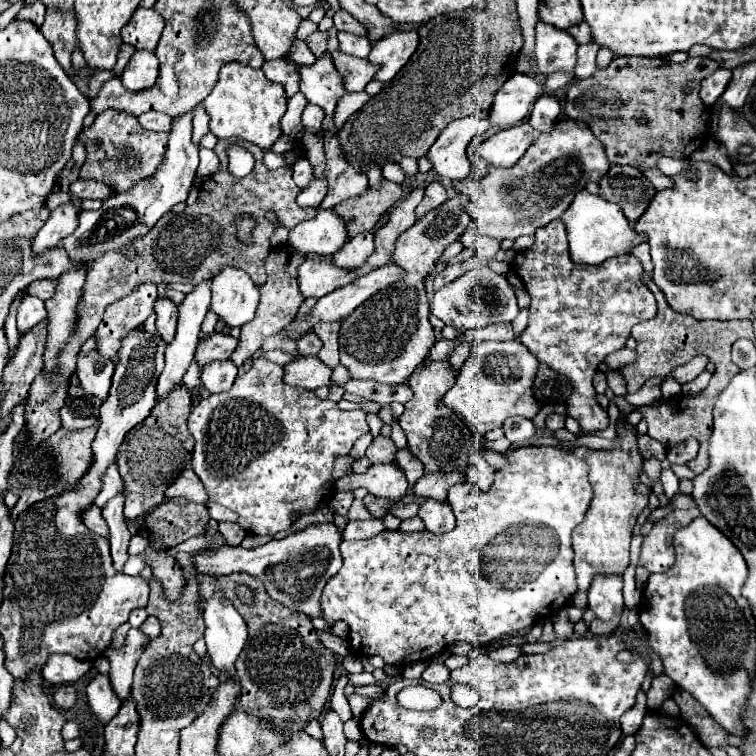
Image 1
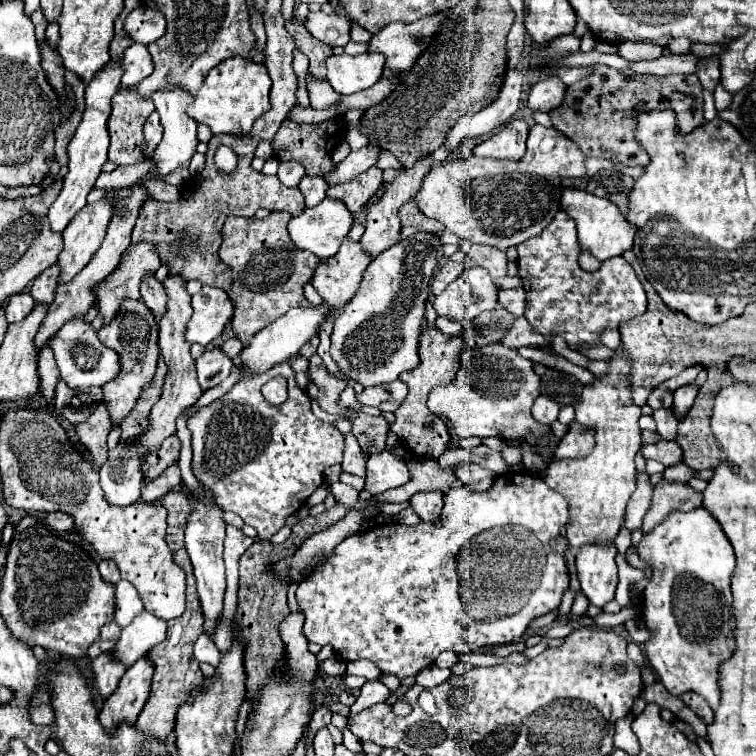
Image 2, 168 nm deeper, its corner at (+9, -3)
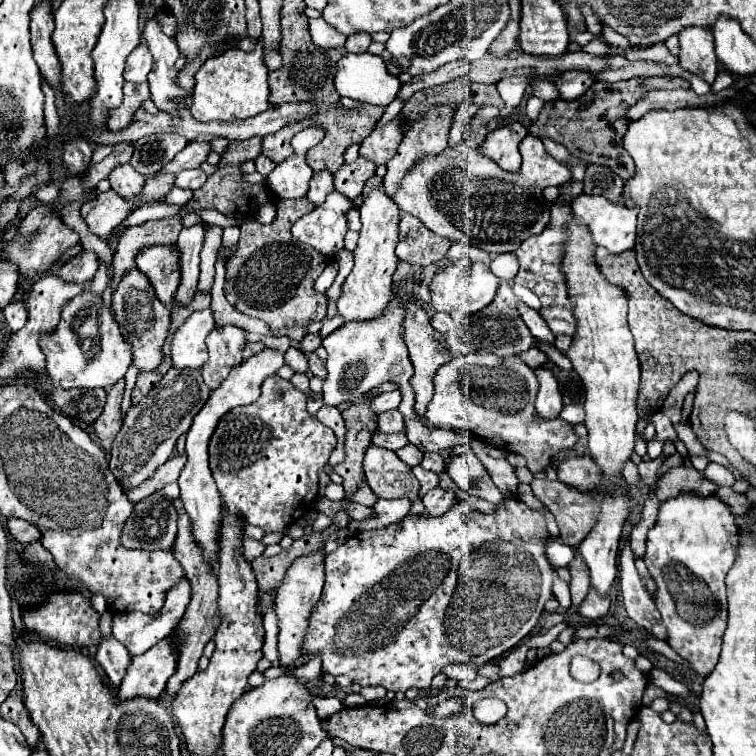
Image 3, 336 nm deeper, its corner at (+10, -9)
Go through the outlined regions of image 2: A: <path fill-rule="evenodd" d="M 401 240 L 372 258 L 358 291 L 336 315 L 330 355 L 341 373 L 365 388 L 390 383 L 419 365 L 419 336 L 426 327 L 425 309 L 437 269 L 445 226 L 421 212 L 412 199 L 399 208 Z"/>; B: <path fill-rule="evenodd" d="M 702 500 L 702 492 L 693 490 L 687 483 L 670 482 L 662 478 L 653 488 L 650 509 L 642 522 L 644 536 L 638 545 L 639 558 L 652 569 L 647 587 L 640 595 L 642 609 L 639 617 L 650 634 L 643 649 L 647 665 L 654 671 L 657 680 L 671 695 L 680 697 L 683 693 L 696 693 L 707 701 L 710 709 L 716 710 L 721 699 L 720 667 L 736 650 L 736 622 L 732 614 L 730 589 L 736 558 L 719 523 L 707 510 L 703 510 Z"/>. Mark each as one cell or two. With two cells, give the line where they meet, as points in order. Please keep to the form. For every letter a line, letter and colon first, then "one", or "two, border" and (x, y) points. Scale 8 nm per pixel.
A: two, border (440, 236), (435, 232), (420, 230), (402, 238)
B: two, border (701, 507), (699, 506), (684, 512), (675, 510), (662, 522), (644, 534)

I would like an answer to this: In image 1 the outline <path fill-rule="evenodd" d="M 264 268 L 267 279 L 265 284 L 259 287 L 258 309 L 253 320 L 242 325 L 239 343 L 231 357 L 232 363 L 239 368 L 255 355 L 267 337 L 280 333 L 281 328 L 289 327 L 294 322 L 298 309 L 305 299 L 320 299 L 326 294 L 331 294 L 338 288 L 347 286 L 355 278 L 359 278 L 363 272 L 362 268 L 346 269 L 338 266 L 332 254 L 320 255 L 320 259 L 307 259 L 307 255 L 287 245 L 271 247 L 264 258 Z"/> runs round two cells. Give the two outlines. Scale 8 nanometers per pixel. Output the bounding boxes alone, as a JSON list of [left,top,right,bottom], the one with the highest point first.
[[231,246,307,368],[297,254,362,299]]

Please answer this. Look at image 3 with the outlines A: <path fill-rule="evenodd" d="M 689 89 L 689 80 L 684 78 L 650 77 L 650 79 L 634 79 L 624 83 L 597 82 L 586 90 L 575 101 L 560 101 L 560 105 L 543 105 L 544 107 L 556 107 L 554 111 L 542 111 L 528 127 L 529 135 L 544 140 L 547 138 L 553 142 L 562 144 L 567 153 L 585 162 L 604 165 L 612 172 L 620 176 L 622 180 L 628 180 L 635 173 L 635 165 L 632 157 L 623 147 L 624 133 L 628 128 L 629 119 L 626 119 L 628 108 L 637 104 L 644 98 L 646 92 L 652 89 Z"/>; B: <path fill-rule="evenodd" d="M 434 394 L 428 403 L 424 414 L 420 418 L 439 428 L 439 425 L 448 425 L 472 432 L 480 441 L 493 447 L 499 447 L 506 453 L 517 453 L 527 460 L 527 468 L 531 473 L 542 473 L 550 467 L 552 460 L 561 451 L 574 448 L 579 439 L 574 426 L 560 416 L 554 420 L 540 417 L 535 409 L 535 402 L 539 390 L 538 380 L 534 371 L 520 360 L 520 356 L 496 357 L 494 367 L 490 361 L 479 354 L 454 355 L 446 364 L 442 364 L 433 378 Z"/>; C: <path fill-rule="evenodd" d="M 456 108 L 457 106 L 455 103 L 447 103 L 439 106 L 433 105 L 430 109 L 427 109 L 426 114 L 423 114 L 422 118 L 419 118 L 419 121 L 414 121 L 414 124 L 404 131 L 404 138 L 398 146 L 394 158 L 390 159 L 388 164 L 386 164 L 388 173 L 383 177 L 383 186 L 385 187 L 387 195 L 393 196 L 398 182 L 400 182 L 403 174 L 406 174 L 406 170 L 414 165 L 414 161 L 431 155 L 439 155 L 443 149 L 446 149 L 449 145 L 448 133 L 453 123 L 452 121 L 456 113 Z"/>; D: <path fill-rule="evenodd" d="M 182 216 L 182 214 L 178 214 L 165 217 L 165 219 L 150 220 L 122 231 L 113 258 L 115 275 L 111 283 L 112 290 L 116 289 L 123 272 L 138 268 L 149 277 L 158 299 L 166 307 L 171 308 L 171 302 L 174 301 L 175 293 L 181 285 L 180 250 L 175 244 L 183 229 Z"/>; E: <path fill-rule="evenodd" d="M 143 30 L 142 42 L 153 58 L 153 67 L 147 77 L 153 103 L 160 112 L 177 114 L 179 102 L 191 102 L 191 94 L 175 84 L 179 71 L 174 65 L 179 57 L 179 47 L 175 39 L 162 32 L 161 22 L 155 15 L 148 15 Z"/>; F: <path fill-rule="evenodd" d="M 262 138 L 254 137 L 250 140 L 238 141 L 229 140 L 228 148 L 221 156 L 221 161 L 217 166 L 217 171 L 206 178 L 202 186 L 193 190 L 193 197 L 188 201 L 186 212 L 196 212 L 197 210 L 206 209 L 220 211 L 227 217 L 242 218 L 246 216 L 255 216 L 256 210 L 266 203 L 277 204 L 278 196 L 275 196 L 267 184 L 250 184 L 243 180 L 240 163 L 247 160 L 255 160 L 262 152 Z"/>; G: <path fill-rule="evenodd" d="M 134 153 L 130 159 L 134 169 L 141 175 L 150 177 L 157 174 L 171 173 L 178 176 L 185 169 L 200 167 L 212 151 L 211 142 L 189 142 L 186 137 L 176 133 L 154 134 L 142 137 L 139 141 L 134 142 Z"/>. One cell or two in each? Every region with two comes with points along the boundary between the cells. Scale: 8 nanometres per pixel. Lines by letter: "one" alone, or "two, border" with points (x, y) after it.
A: one
B: one
C: one
D: two, border (174, 244), (144, 245), (134, 256), (135, 267)
E: one
F: one
G: two, border (189, 142), (173, 158), (159, 173)

